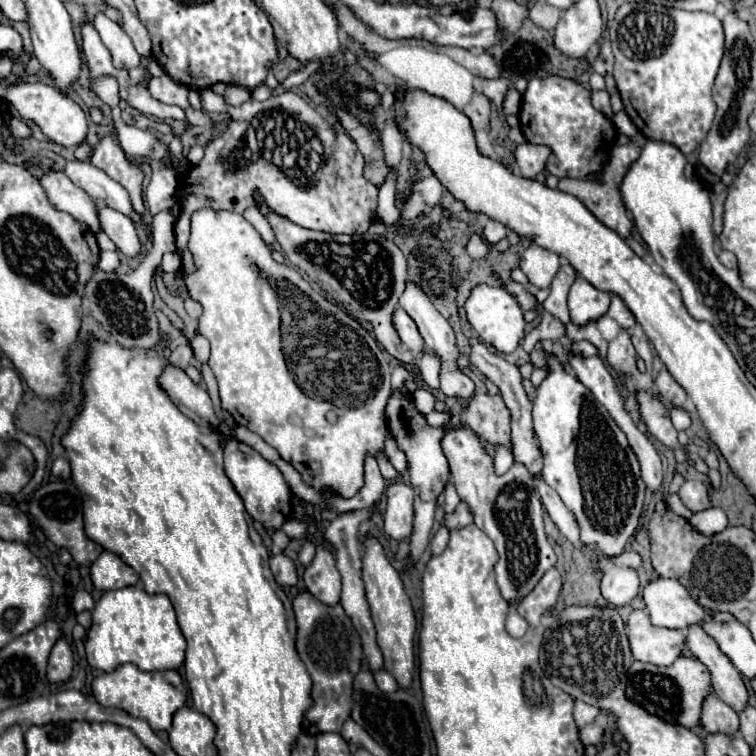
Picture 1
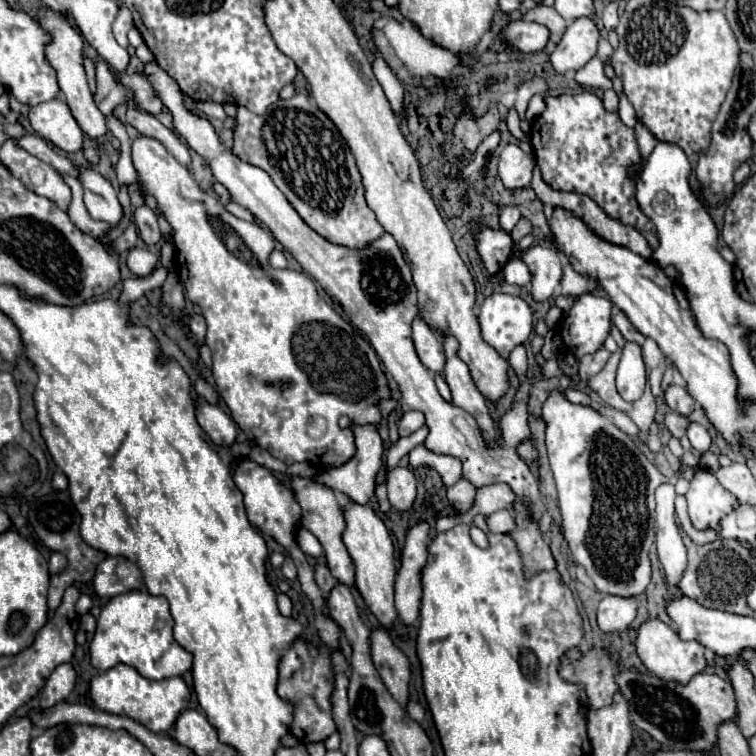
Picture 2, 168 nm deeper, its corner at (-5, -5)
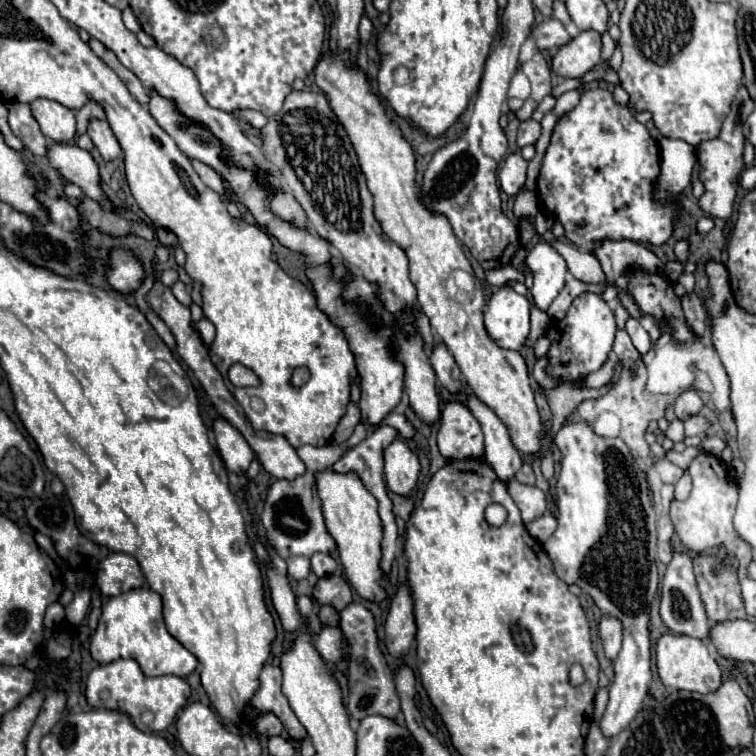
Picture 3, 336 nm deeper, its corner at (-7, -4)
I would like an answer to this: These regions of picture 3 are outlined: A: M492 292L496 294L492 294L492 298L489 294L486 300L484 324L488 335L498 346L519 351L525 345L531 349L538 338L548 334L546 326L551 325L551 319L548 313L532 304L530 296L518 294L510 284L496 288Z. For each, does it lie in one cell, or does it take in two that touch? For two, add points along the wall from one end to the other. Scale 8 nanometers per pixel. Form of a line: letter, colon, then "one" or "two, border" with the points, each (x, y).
A: two, border (532, 304), (529, 308), (530, 328), (525, 345)

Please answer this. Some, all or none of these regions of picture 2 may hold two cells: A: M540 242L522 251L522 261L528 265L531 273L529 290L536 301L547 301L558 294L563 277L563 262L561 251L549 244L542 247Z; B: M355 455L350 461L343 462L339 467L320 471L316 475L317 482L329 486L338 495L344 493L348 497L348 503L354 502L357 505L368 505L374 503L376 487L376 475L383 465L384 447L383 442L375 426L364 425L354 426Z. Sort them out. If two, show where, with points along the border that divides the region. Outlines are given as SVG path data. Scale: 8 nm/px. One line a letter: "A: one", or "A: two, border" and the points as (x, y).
A: one
B: one

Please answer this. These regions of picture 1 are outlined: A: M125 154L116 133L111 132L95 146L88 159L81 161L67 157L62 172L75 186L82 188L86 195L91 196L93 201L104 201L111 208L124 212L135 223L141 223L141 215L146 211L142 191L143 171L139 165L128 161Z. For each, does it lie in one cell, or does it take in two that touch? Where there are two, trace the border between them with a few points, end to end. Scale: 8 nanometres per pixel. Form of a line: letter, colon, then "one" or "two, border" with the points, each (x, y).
A: two, border (87, 160), (114, 179), (124, 189), (129, 196), (132, 207), (140, 215)

